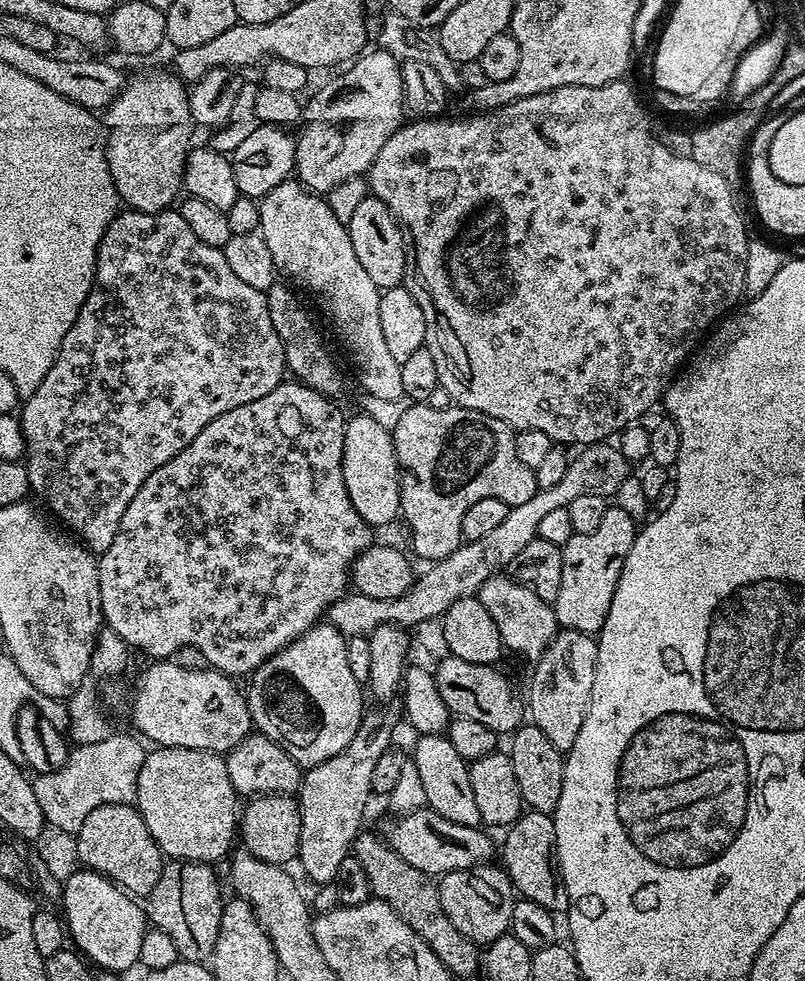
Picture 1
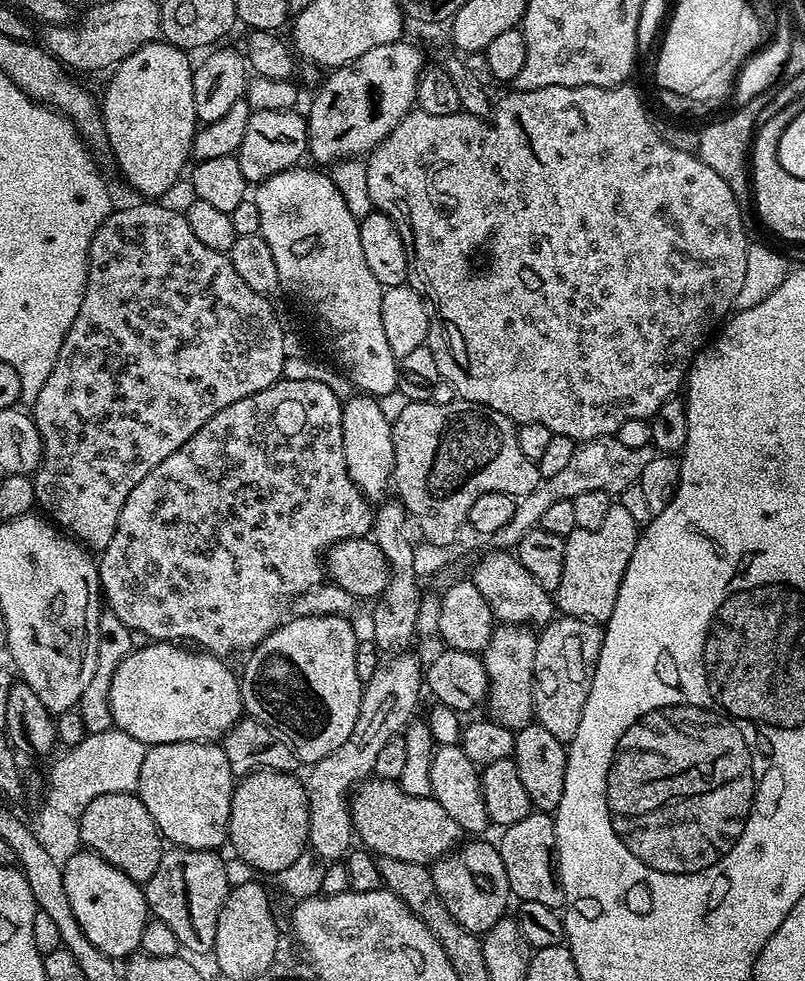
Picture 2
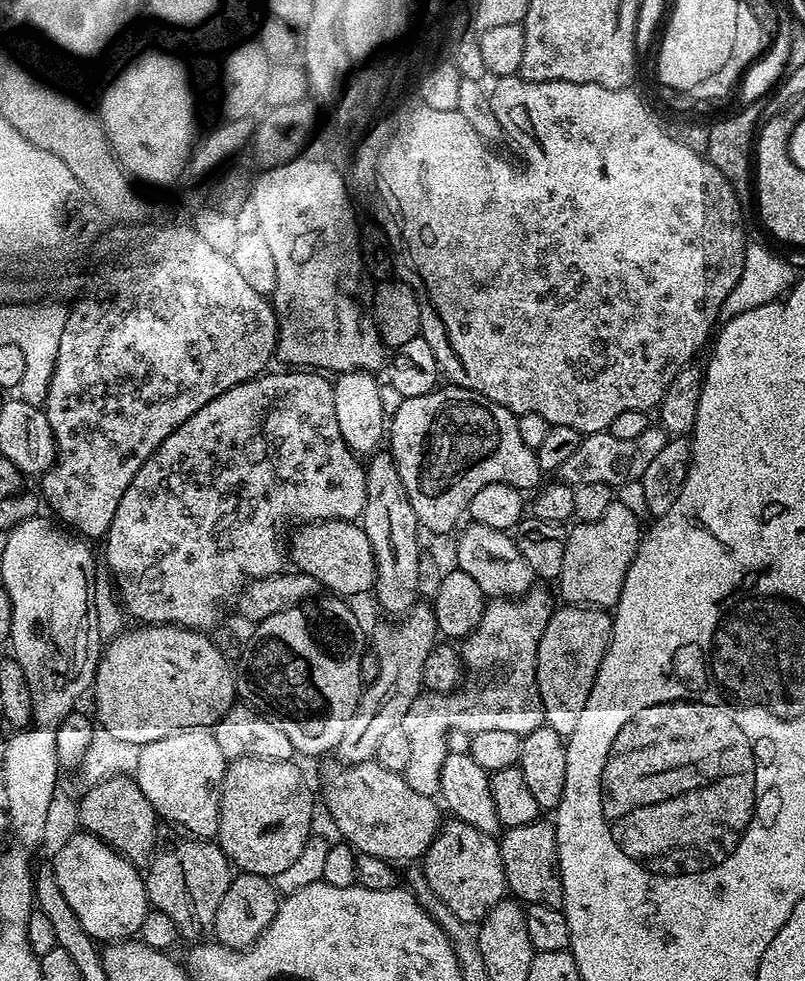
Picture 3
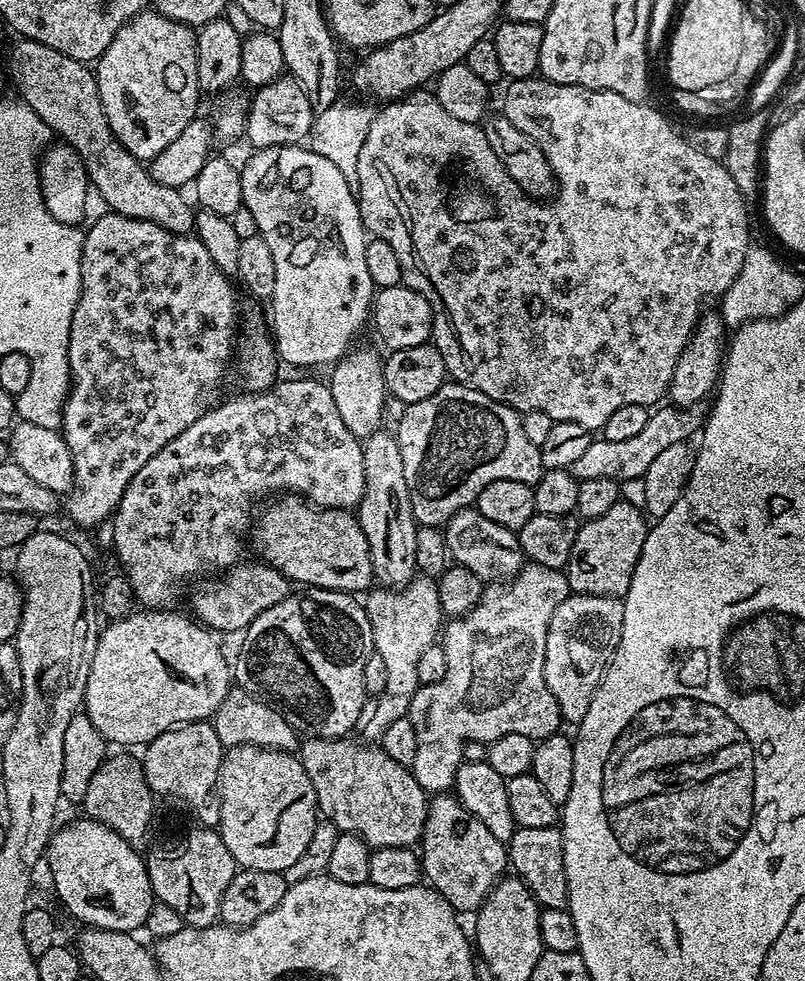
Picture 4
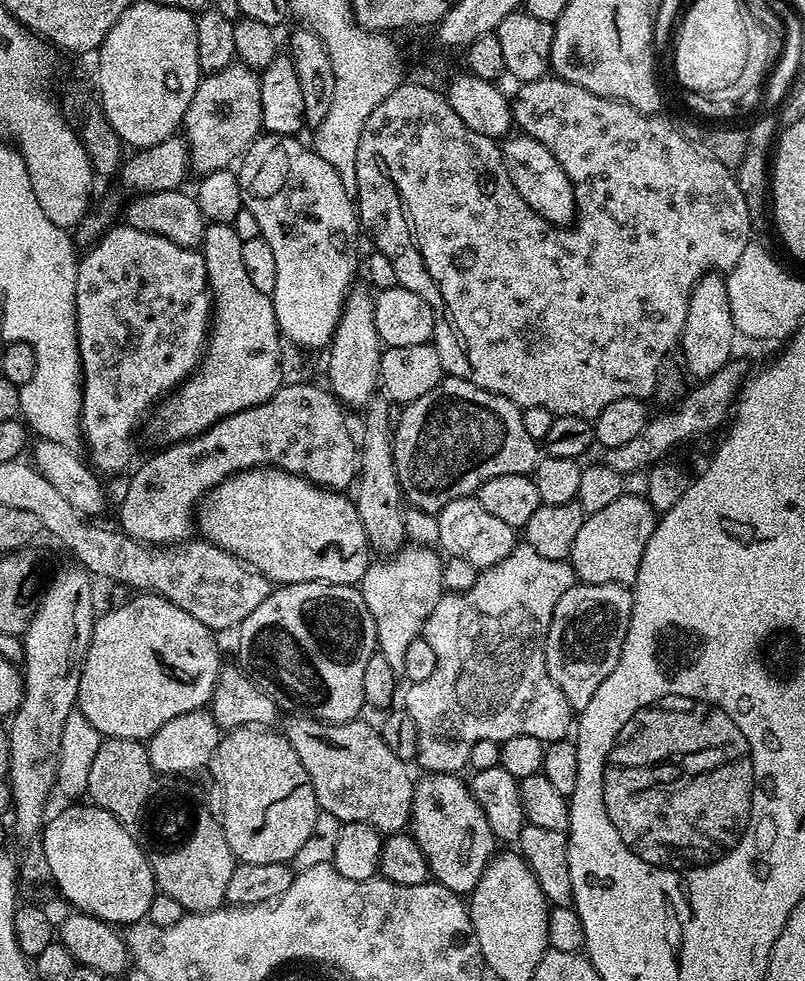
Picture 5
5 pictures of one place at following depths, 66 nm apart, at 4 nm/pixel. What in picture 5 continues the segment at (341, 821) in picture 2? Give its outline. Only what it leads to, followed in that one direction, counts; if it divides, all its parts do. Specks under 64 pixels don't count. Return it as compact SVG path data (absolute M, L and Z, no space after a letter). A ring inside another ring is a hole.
M405 546L391 558L377 560L380 560L377 564L376 561L369 563L358 587L374 618L376 647L386 662L390 662L390 666L394 666L394 670L400 674L406 662L406 646L421 639L430 610L434 610L440 597L445 595L444 565L441 553L431 547Z

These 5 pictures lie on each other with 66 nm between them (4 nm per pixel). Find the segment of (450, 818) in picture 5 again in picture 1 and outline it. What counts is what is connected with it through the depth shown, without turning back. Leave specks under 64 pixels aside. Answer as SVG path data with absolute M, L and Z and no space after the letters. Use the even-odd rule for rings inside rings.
M489 862L479 864L469 871L448 872L441 875L438 880L440 901L442 902L442 910L446 910L446 918L450 918L450 922L454 922L455 928L461 934L466 934L466 938L470 938L478 946L487 946L509 931L510 914L517 901L508 873L504 871L503 867L496 865L495 868L494 865L495 863Z

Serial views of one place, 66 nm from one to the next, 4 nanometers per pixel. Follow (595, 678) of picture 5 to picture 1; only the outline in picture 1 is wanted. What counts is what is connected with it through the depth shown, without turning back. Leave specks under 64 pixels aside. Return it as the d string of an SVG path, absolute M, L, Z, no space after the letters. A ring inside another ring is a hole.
M569 628L557 631L533 668L536 669L532 672L526 695L527 715L531 723L536 724L550 742L554 742L556 749L566 754L574 746L574 738L578 738L582 722L586 722L586 710L594 690L596 640L589 633Z

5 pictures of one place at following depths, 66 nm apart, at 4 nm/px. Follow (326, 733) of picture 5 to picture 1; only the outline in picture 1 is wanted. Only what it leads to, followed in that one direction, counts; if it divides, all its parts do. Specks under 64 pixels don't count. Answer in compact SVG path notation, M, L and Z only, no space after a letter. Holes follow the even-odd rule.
M427 806L394 819L396 820L393 823L386 826L388 844L410 866L415 866L428 875L441 876L448 872L469 871L479 864L489 863L494 858L494 844L488 836L490 834L481 827L462 826L461 823L451 822Z

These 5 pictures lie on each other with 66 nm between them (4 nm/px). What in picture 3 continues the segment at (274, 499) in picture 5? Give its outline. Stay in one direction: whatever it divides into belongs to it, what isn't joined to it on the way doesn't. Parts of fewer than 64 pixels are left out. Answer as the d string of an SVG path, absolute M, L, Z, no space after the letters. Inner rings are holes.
M322 520L306 524L290 540L290 560L297 564L299 571L312 576L329 593L340 598L371 593L376 586L376 563L370 538L366 538L363 527L356 522L345 520Z

